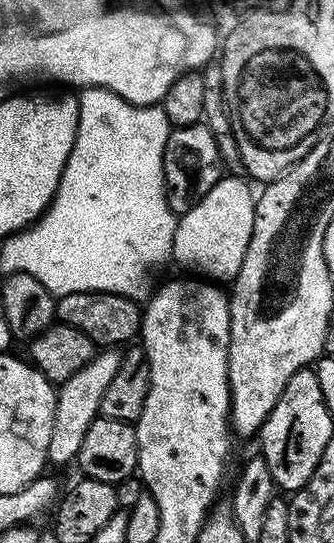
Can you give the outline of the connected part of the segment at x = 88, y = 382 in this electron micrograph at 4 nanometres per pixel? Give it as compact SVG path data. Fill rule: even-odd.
M113 347L104 348L96 352L94 359L85 367L81 367L76 375L71 375L58 386L54 407L54 428L47 452L47 460L52 466L65 465L69 462L72 464L78 458L89 425L99 414L100 399L105 395L110 380L117 375L121 357L120 350Z

